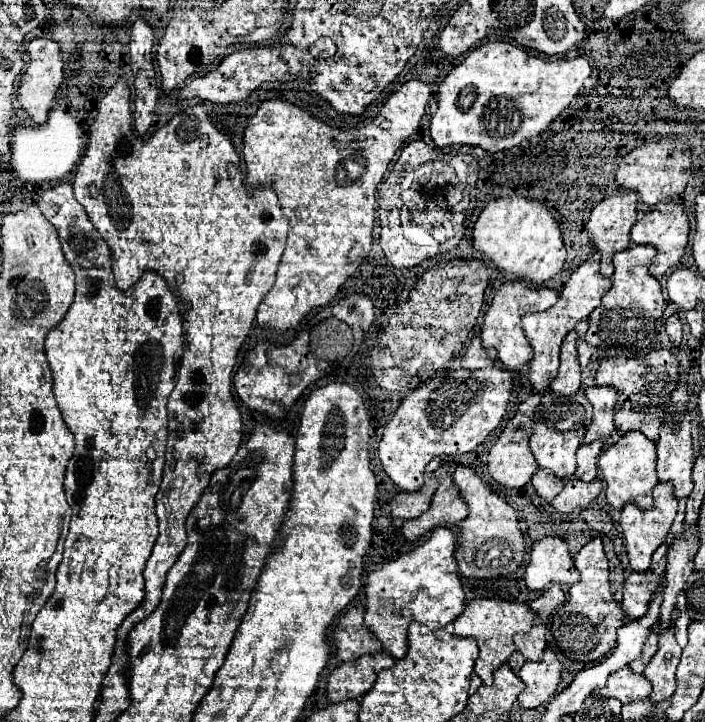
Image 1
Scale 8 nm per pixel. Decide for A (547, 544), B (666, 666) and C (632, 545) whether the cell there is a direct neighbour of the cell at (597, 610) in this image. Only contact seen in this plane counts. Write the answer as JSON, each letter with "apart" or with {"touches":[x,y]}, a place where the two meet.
{"A":{"touches":[577,572]},"B":"apart","C":"apart"}

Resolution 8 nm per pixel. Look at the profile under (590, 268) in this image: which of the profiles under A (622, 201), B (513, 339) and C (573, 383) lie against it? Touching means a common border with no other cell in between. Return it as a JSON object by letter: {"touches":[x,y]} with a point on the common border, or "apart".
{"A":{"touches":[600,266]},"B":{"touches":[523,327]},"C":{"touches":[558,358]}}

